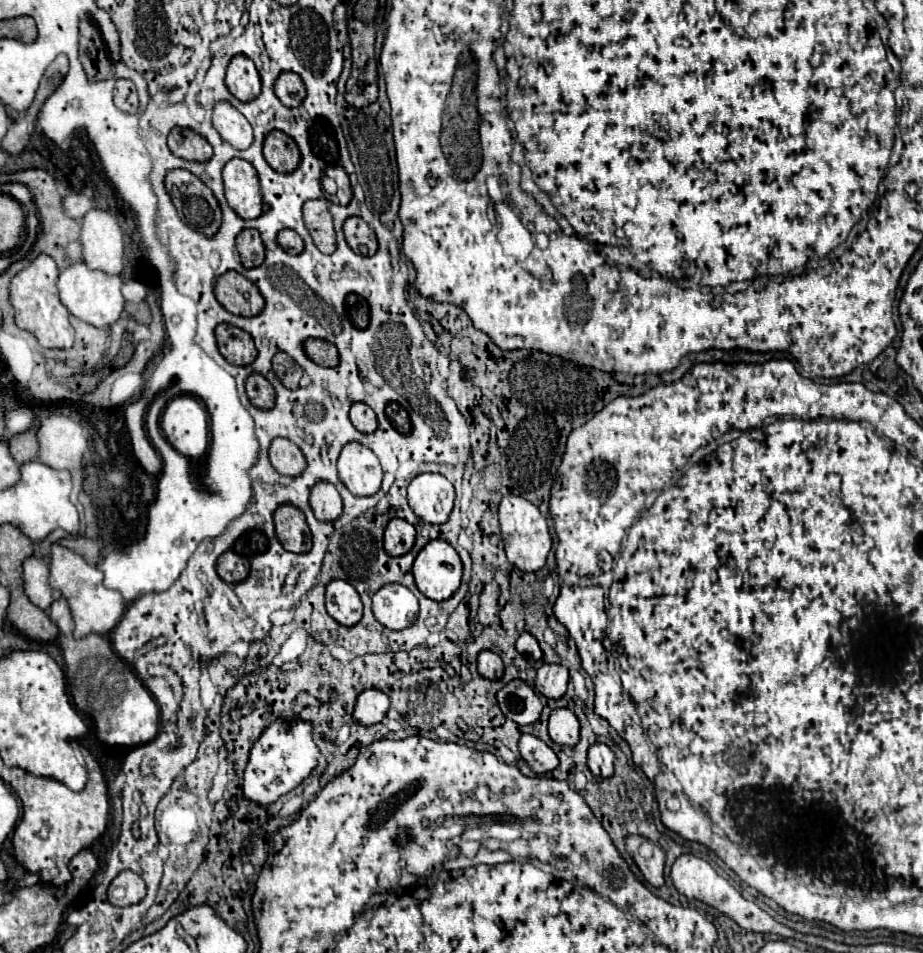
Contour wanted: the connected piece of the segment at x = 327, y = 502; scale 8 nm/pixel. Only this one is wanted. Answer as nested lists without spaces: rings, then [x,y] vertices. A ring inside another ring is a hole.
[[[320,480],[310,490],[310,506],[312,506],[314,516],[318,520],[328,522],[328,520],[340,518],[342,498],[340,498],[338,490],[334,488],[334,484],[330,484],[326,480]]]

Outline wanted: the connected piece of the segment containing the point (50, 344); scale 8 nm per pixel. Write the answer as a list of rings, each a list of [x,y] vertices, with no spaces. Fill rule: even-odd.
[[[40,254],[30,266],[20,270],[10,284],[10,302],[14,306],[16,326],[22,330],[32,332],[44,348],[72,348],[74,344],[74,328],[70,324],[70,312],[58,298],[56,290],[58,282],[58,266],[56,262]]]

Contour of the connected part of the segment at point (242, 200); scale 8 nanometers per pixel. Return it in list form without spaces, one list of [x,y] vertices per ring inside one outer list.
[[[232,158],[222,168],[222,180],[226,190],[226,200],[230,208],[244,220],[256,218],[262,212],[260,186],[256,170],[250,162],[242,158]]]

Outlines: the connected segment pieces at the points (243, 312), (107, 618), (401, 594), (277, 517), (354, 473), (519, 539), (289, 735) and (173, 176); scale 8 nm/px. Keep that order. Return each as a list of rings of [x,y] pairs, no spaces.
[[[234,270],[218,276],[214,284],[214,296],[228,312],[240,316],[256,316],[264,308],[264,298],[258,288]]]
[[[52,544],[52,556],[50,556],[50,586],[56,588],[68,602],[70,610],[72,610],[72,618],[76,622],[76,630],[74,630],[74,638],[80,640],[88,634],[108,634],[116,628],[116,624],[120,622],[126,604],[124,598],[120,596],[120,592],[116,590],[108,590],[102,584],[102,572],[88,564],[82,556],[78,556],[76,552],[60,546],[60,544]]]
[[[390,582],[372,596],[372,612],[382,626],[400,630],[416,620],[418,600],[406,586]]]
[[[280,504],[274,512],[274,526],[276,538],[286,550],[296,554],[310,550],[312,536],[302,510],[298,510],[292,504]]]
[[[348,442],[338,458],[338,474],[342,484],[354,496],[370,496],[380,490],[382,468],[376,454],[360,442]]]
[[[506,494],[500,500],[500,528],[502,528],[502,540],[504,540],[504,548],[506,548],[506,556],[508,560],[520,568],[522,572],[536,572],[546,564],[546,556],[550,552],[552,540],[548,534],[548,524],[546,518],[540,514],[540,510],[524,500],[522,496],[514,496],[514,494]]]
[[[276,718],[268,728],[262,730],[260,738],[252,744],[250,758],[242,778],[244,798],[258,806],[268,806],[276,802],[282,794],[288,794],[292,788],[296,788],[302,780],[306,780],[312,774],[312,770],[318,766],[318,756],[320,750],[314,744],[310,722],[288,722],[284,718]]]
[[[176,168],[166,174],[164,184],[184,224],[206,236],[216,234],[222,220],[220,206],[212,190],[200,178],[188,170]]]

